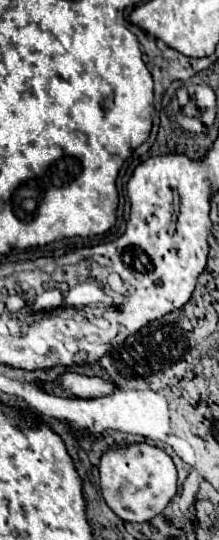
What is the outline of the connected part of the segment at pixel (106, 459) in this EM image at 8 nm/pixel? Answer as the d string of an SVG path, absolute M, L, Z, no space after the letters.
M148 443L114 447L100 461L100 487L106 505L124 521L150 521L176 495L176 467L172 459Z

